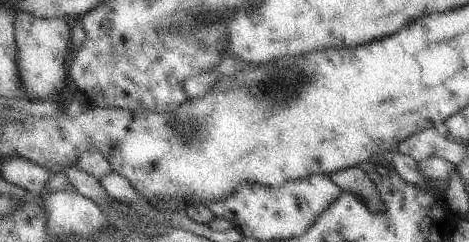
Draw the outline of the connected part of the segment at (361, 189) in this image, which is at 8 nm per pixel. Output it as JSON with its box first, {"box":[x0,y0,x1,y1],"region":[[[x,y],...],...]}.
{"box":[331,168,386,214],"region":[[[347,168],[347,170],[335,172],[331,174],[331,180],[339,186],[342,193],[350,193],[362,199],[372,214],[381,213],[384,210],[386,204],[381,199],[376,184],[361,168]]]}

